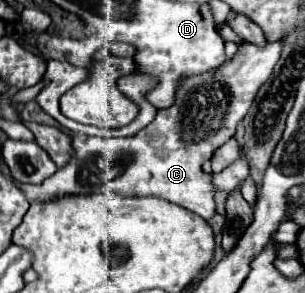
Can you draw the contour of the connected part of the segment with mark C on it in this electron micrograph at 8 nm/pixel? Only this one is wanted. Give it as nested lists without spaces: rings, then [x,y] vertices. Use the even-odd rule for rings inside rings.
[[[284,40],[266,42],[264,46],[256,46],[256,44],[252,44],[252,42],[242,42],[242,44],[238,44],[238,52],[236,52],[236,56],[234,56],[232,60],[226,60],[222,66],[212,68],[212,70],[208,70],[208,72],[204,72],[204,74],[184,78],[184,80],[178,84],[178,88],[176,88],[174,104],[172,104],[170,108],[158,110],[158,112],[156,112],[154,122],[150,122],[150,126],[146,126],[144,130],[140,130],[136,136],[130,136],[130,138],[100,138],[100,136],[84,136],[84,134],[74,134],[74,136],[72,136],[72,158],[68,160],[68,164],[66,164],[64,168],[60,168],[54,176],[50,176],[50,178],[48,178],[46,182],[42,182],[40,186],[20,184],[20,182],[16,182],[16,184],[18,184],[18,186],[22,186],[22,190],[26,192],[26,198],[28,198],[30,202],[32,202],[32,200],[44,200],[44,198],[54,198],[54,194],[94,194],[94,192],[98,192],[98,188],[100,188],[100,190],[118,190],[120,194],[140,194],[140,196],[152,196],[152,194],[154,194],[154,196],[158,196],[158,198],[166,198],[168,202],[178,204],[178,206],[182,206],[182,208],[186,208],[186,210],[190,210],[190,212],[198,214],[198,216],[200,216],[200,218],[204,218],[204,220],[212,218],[212,216],[214,216],[214,212],[216,212],[216,210],[214,210],[214,208],[216,208],[216,204],[214,204],[214,188],[212,188],[212,182],[210,182],[210,178],[212,178],[212,176],[202,172],[202,164],[210,158],[210,154],[212,154],[218,146],[222,146],[222,142],[226,142],[228,138],[232,138],[232,136],[234,136],[238,122],[246,116],[246,112],[248,112],[248,108],[252,106],[252,102],[254,102],[254,98],[256,98],[256,94],[258,94],[260,86],[262,86],[262,84],[270,78],[272,68],[274,68],[274,64],[276,64],[276,62],[278,62],[278,58],[280,58],[282,44],[284,44]]]

